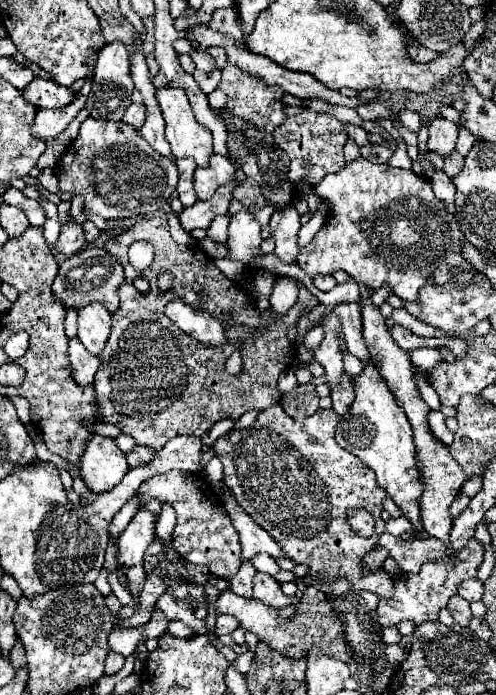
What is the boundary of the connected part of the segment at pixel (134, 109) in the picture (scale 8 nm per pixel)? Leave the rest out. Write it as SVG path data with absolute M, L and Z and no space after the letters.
M130 105L130 107L126 109L122 121L128 123L128 125L132 125L136 131L140 131L140 127L142 127L142 123L144 123L144 115L146 115L144 105Z

